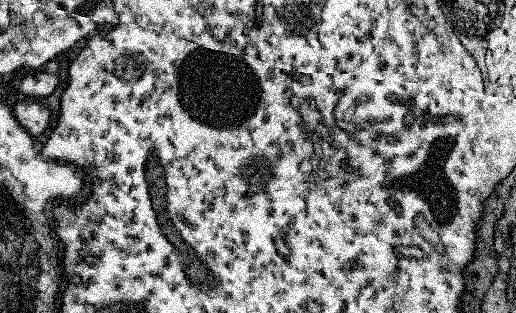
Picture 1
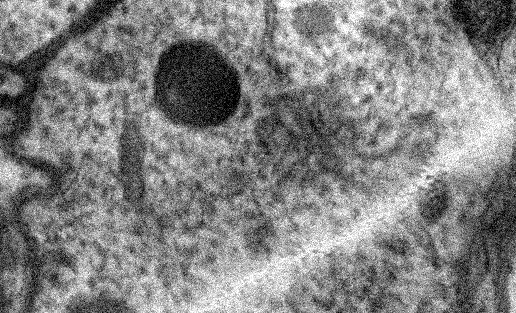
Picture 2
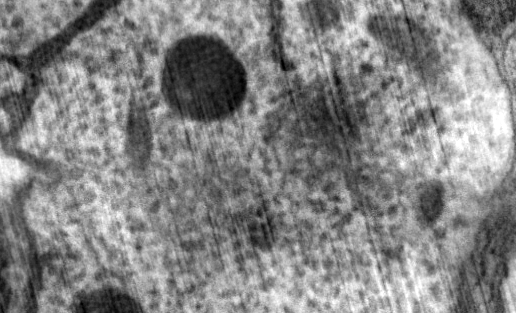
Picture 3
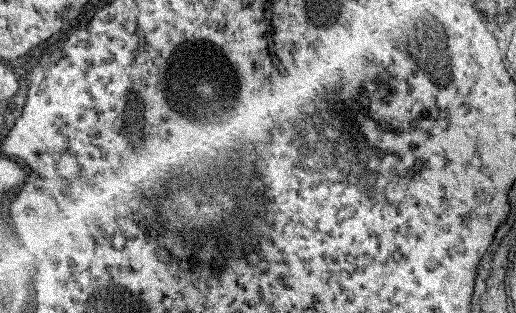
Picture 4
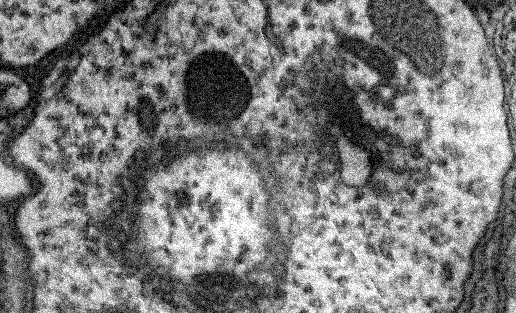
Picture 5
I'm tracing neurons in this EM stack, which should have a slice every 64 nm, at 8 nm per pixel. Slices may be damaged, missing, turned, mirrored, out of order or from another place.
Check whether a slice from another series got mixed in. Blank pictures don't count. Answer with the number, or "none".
none

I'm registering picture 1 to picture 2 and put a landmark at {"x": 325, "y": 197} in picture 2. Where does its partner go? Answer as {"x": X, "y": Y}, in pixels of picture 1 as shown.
{"x": 348, "y": 196}

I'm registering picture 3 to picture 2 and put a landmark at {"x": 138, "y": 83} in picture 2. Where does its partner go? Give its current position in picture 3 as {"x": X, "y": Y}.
{"x": 144, "y": 79}

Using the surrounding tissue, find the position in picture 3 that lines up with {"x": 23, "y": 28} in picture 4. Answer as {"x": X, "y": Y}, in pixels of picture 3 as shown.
{"x": 29, "y": 24}

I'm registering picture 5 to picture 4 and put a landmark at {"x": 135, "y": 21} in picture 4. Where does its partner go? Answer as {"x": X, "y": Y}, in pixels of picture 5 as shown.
{"x": 148, "y": 32}

